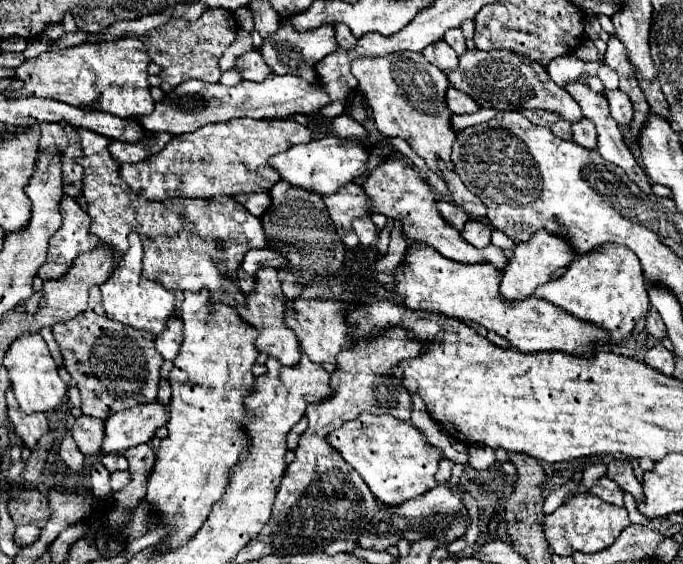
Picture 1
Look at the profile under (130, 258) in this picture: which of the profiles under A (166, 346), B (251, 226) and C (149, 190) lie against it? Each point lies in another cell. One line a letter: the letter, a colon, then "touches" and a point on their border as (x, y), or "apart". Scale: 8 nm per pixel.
A: touches (165, 325)
B: touches (142, 267)
C: apart

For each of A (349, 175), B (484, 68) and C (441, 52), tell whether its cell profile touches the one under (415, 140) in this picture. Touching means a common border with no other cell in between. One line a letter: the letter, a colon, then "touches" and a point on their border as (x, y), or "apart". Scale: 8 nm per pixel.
A: apart
B: touches (446, 77)
C: touches (431, 63)

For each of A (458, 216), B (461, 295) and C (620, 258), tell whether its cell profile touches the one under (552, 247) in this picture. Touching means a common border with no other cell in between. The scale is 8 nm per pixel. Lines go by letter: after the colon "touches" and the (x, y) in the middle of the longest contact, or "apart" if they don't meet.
A: apart
B: touches (504, 296)
C: touches (540, 285)

